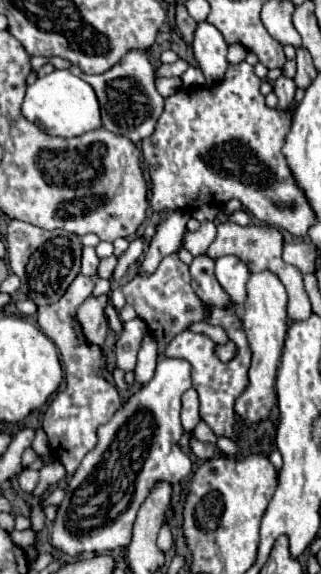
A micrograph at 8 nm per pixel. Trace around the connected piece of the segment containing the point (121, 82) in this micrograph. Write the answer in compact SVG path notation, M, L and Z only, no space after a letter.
M130 50L116 66L112 66L108 72L100 76L86 76L75 65L70 67L70 71L84 78L94 88L100 102L100 110L102 110L104 128L108 128L114 134L126 136L132 142L140 142L154 132L156 122L164 108L164 98L156 92L156 86L154 86L156 70L148 50Z

